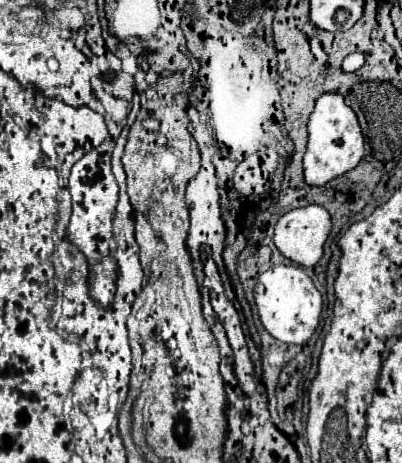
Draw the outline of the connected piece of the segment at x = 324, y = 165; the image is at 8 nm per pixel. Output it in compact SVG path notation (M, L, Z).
M318 99L308 121L308 135L308 151L304 155L304 181L308 185L326 185L354 169L364 155L364 137L358 119L344 105L344 99Z

